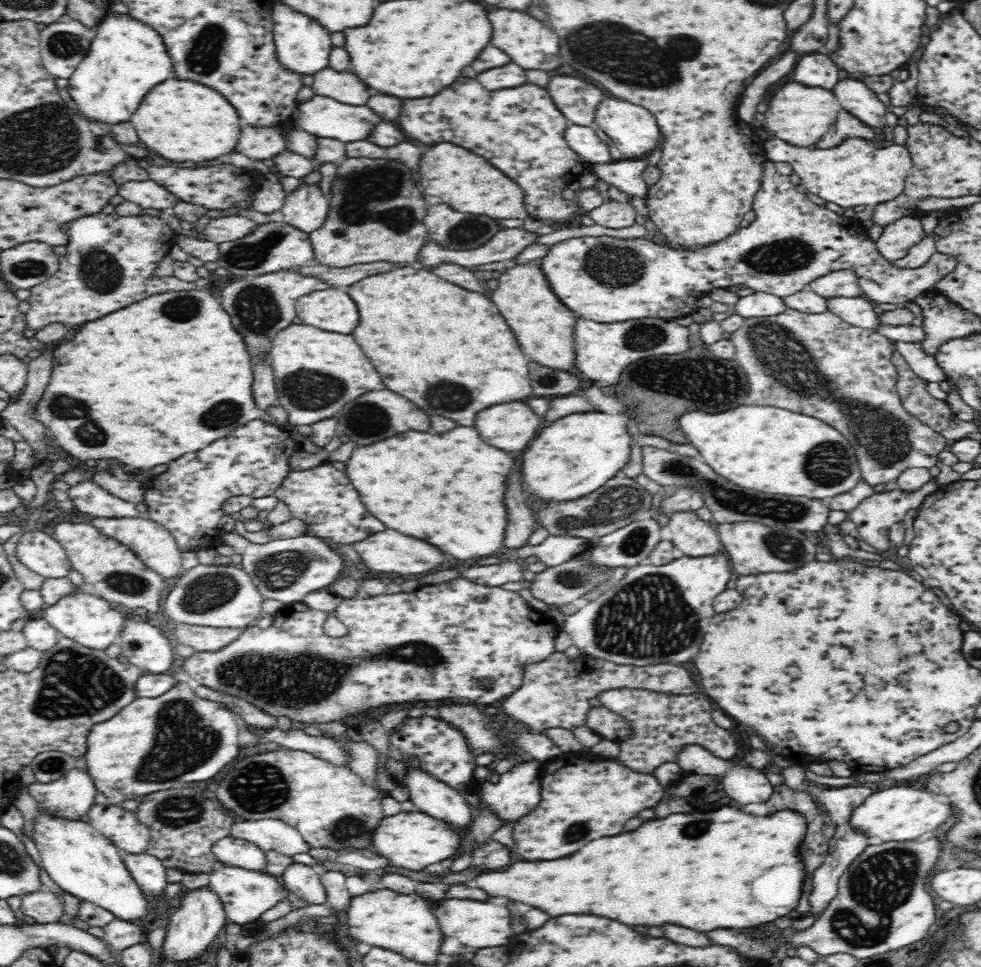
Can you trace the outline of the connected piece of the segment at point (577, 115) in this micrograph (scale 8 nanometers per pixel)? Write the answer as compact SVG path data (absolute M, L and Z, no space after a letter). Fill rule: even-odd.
M554 76L548 84L548 92L571 124L594 125L596 108L604 98L600 88L574 76Z

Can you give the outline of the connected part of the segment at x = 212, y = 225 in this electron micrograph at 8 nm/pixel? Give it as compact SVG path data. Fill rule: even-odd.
M245 215L222 216L212 219L206 226L203 226L201 233L208 240L219 245L247 237L254 229L257 229L258 225Z

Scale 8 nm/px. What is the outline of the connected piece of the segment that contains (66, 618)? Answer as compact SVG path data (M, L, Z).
M84 585L60 598L56 604L46 606L43 617L58 631L60 637L68 637L88 648L103 651L110 644L118 642L123 622L126 619L124 611L108 603L104 598L86 592Z

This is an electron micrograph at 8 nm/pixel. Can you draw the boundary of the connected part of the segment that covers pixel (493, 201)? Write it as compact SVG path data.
M436 144L430 146L420 160L420 184L426 194L442 198L458 212L486 214L490 218L524 219L529 216L524 207L522 188L494 168L486 158L476 156L474 152L460 148L456 144Z

